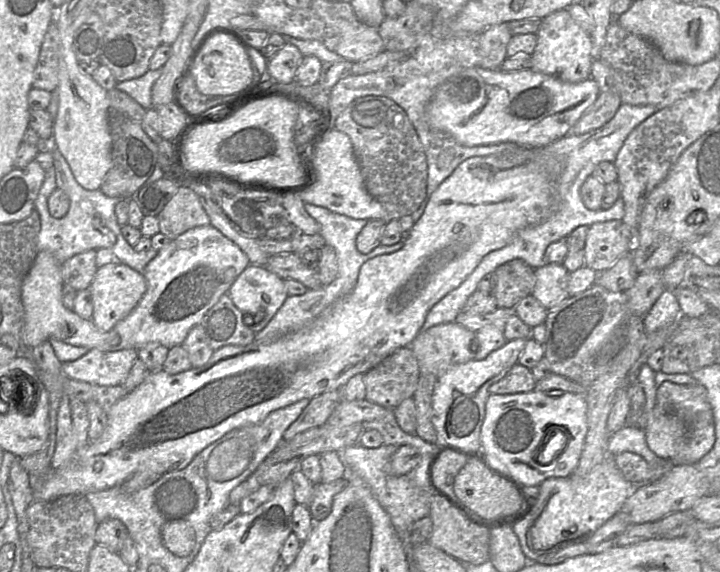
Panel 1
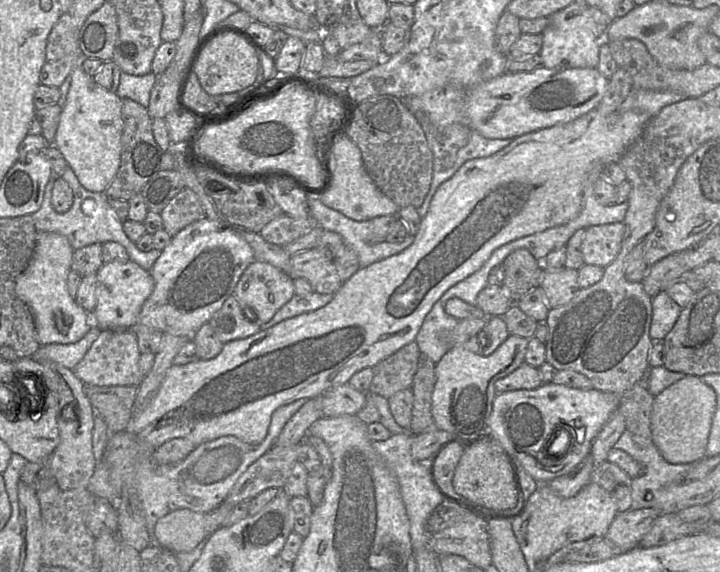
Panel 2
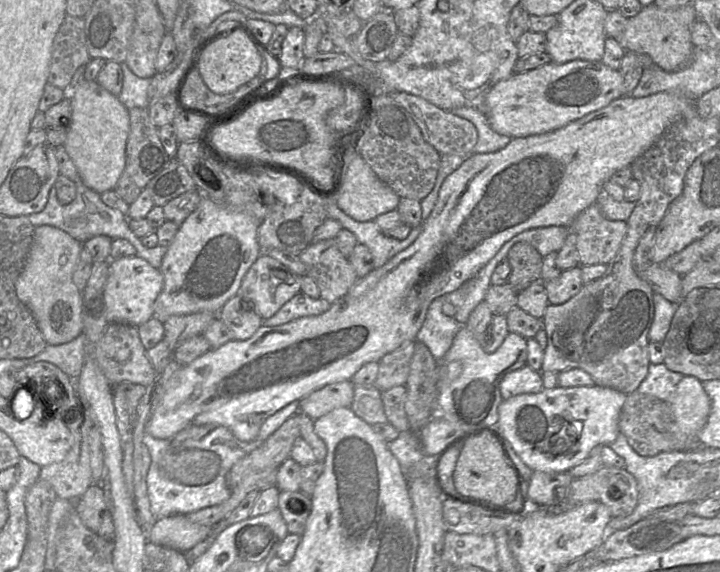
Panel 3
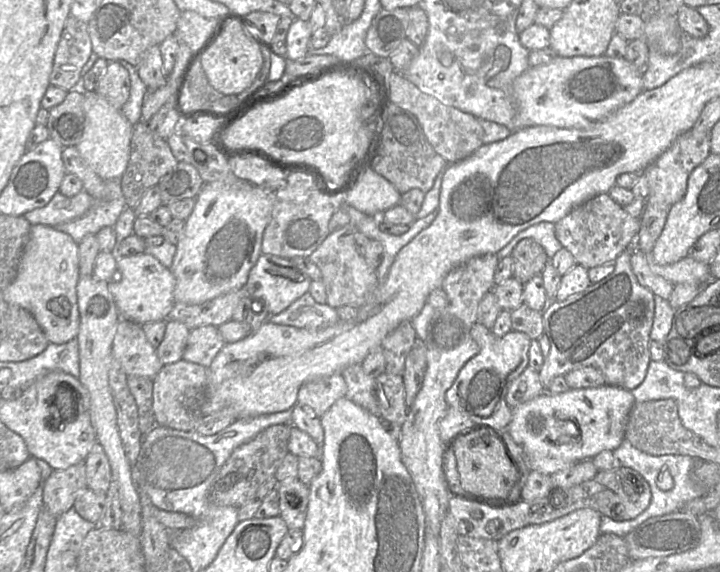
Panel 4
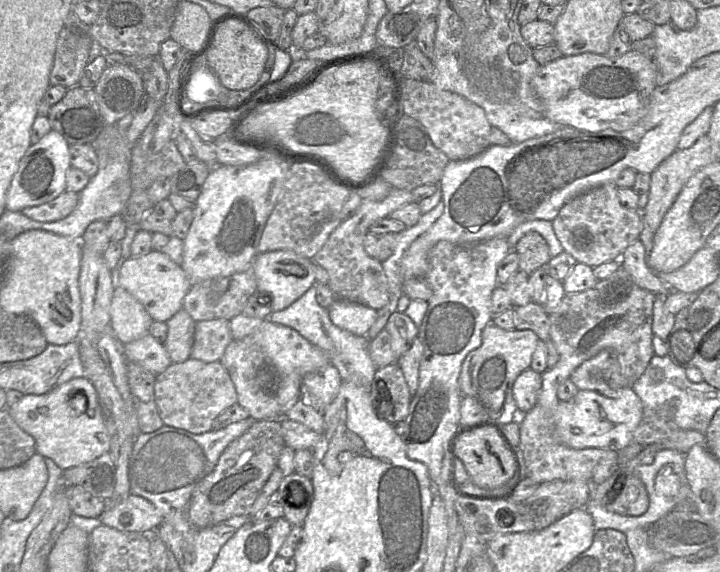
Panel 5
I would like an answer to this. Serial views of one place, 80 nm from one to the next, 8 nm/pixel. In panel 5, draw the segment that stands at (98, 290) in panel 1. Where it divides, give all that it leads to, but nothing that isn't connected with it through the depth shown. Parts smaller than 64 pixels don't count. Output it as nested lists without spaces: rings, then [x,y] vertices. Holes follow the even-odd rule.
[[[153,250],[144,256],[130,257],[124,260],[115,278],[115,285],[123,287],[135,297],[147,310],[153,321],[166,322],[183,307],[183,299],[192,287],[192,282],[180,264],[173,262],[163,252]]]

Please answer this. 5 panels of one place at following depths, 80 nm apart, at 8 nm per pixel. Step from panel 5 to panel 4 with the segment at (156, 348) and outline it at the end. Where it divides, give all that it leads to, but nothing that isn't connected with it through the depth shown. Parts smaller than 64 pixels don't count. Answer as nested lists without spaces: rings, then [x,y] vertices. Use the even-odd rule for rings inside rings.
[[[129,320],[118,322],[112,342],[112,358],[127,376],[153,379],[164,366],[156,348],[147,340],[142,325]]]

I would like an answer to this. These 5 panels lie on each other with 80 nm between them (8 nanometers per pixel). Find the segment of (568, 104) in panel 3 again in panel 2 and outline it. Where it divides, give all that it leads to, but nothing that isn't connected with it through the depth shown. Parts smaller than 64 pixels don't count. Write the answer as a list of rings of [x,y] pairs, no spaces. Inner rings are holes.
[[[538,67],[528,72],[506,72],[466,91],[468,125],[488,139],[514,139],[567,123],[598,106],[608,81],[596,68]]]

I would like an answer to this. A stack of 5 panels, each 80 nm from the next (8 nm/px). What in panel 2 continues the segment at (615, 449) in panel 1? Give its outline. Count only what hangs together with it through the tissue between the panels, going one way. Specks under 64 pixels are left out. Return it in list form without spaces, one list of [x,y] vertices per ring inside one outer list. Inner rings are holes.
[[[627,429],[616,441],[614,448],[631,455],[643,466],[643,474],[632,481],[632,505],[630,509],[649,508],[653,492],[686,478],[692,463],[666,461],[653,441],[635,437]]]

